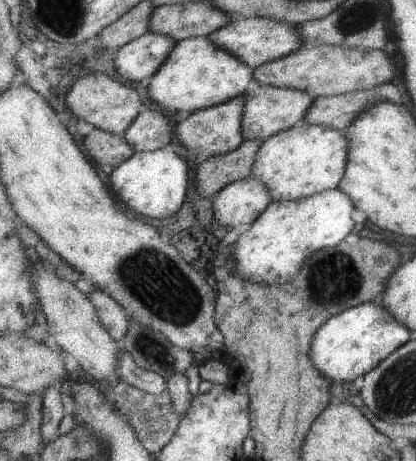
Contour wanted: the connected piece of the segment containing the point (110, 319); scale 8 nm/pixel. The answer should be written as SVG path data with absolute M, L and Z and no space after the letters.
M95 289L88 295L98 310L101 322L109 330L114 341L122 343L126 333L130 331L131 324L125 309L109 293L100 289Z

